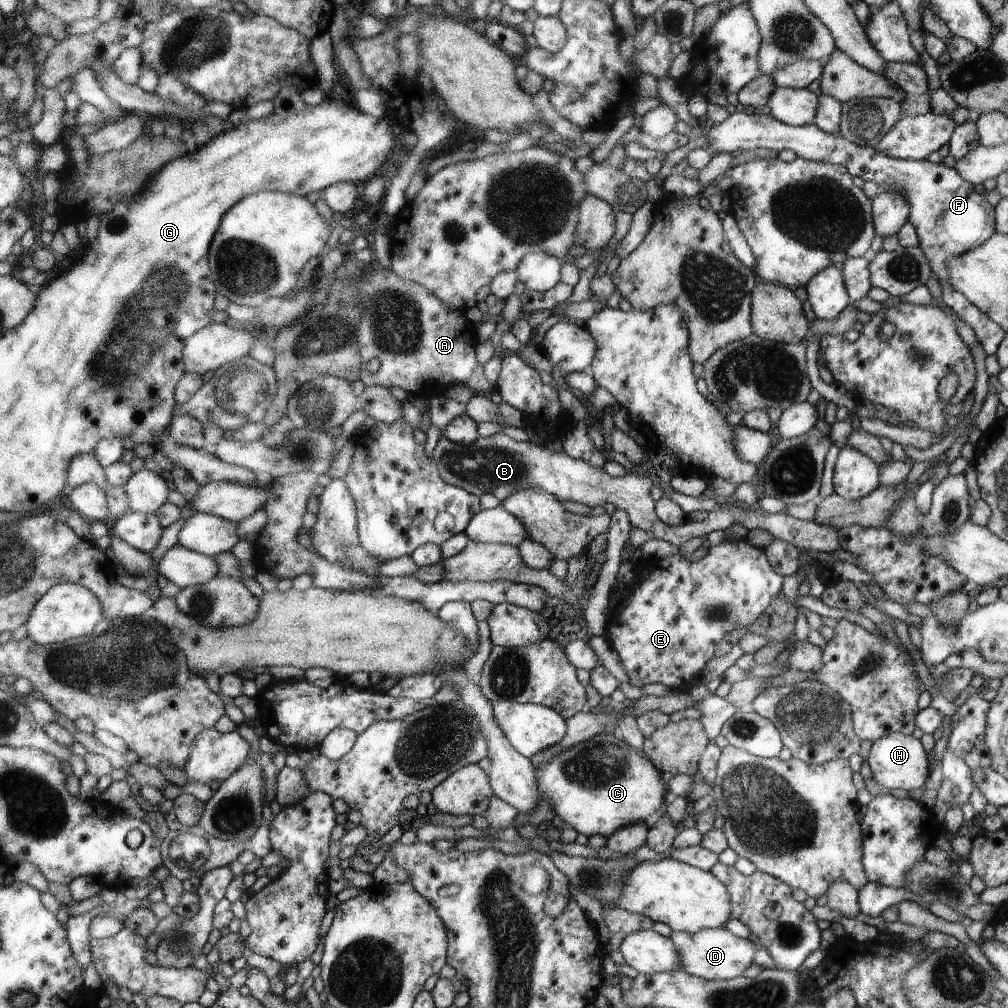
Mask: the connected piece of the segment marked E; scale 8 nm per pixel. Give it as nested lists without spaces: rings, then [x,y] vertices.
[[[746,538],[734,543],[724,540],[716,546],[709,545],[707,554],[697,562],[689,562],[686,556],[682,558],[680,555],[668,555],[666,558],[652,557],[650,559],[645,559],[638,555],[630,562],[630,565],[636,574],[632,585],[632,592],[627,599],[624,599],[626,607],[622,610],[622,613],[620,613],[619,610],[614,614],[611,613],[606,637],[611,647],[618,652],[620,666],[626,670],[632,686],[643,687],[644,685],[652,685],[652,682],[658,682],[662,688],[666,688],[666,690],[671,692],[688,692],[686,684],[690,684],[692,678],[696,678],[696,674],[698,674],[698,672],[706,666],[706,662],[714,656],[714,646],[724,638],[724,634],[728,634],[728,632],[734,630],[734,628],[742,626],[749,627],[754,620],[764,612],[764,609],[772,602],[772,599],[781,591],[782,581],[784,580],[784,577],[774,572],[763,549],[750,545]]]

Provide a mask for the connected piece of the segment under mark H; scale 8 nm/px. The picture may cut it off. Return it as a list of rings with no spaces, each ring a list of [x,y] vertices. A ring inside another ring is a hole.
[[[892,733],[882,739],[875,740],[871,746],[868,756],[872,780],[888,790],[892,788],[905,788],[914,790],[914,788],[924,788],[928,778],[930,778],[930,762],[924,746],[920,740],[914,738],[914,734],[905,735],[902,733]]]

